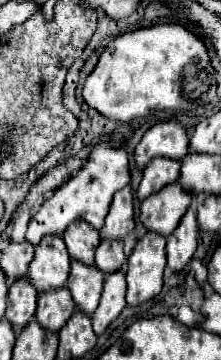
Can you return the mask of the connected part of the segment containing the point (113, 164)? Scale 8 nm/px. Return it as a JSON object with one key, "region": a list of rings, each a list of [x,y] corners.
{"region":[[[108,143],[96,145],[94,151],[90,153],[88,163],[80,169],[80,173],[70,177],[70,181],[64,187],[56,189],[54,195],[42,203],[42,207],[28,225],[26,241],[36,247],[42,241],[42,237],[62,235],[64,229],[74,221],[86,221],[88,225],[92,225],[92,229],[100,229],[104,225],[104,217],[108,213],[114,193],[128,183],[130,183],[130,169],[126,151],[122,147],[112,147]]]}

